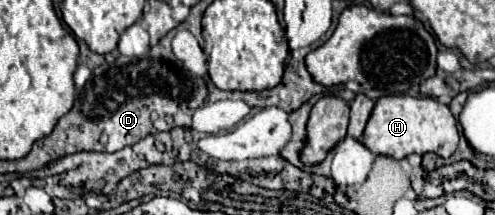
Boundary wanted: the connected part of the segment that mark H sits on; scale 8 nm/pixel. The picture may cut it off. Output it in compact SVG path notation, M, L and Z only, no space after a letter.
M382 96L380 100L376 100L374 112L362 134L362 144L366 144L370 152L396 160L406 158L410 154L426 152L434 152L442 158L448 158L454 154L458 140L460 136L456 130L456 118L448 110L448 106L428 96Z

